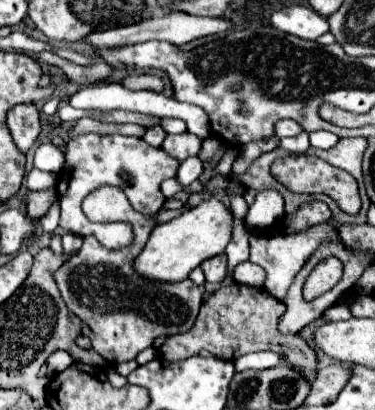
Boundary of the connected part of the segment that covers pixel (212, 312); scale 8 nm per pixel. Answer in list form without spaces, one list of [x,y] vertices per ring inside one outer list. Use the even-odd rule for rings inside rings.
[[[238,282],[220,286],[208,300],[204,300],[198,320],[186,334],[170,336],[160,348],[162,358],[178,362],[190,356],[196,356],[200,350],[208,350],[212,356],[226,360],[234,360],[250,352],[272,350],[286,358],[288,366],[302,370],[306,378],[312,378],[316,372],[316,356],[314,350],[300,336],[280,336],[276,326],[280,314],[284,314],[286,306],[272,298],[264,288],[252,288]]]

